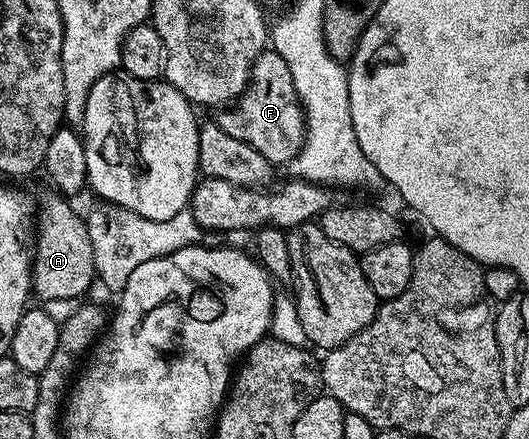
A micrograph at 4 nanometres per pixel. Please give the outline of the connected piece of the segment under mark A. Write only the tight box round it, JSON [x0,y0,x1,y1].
[32,194,96,300]

